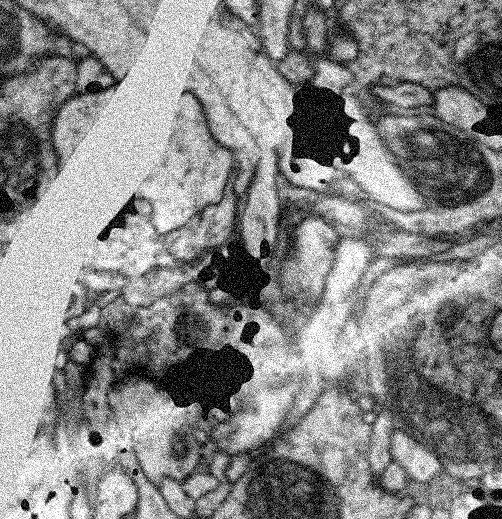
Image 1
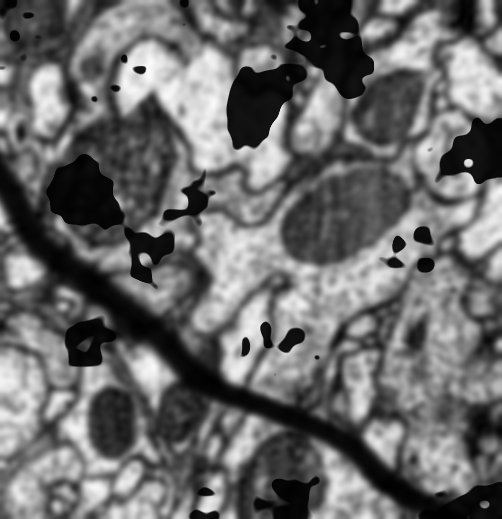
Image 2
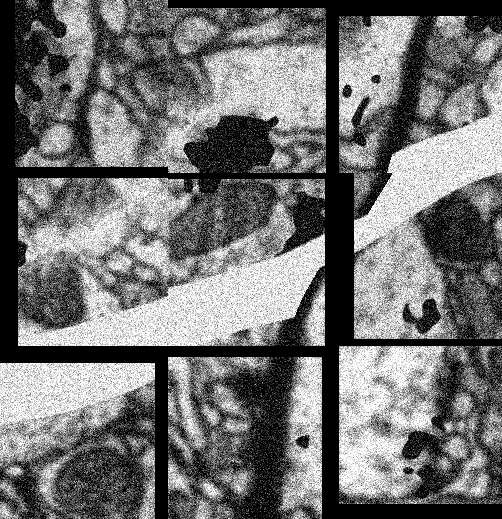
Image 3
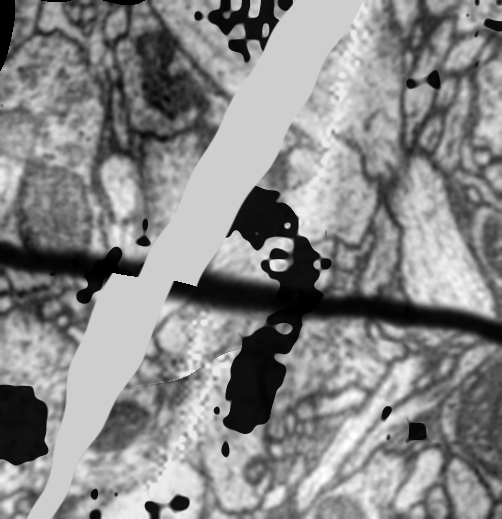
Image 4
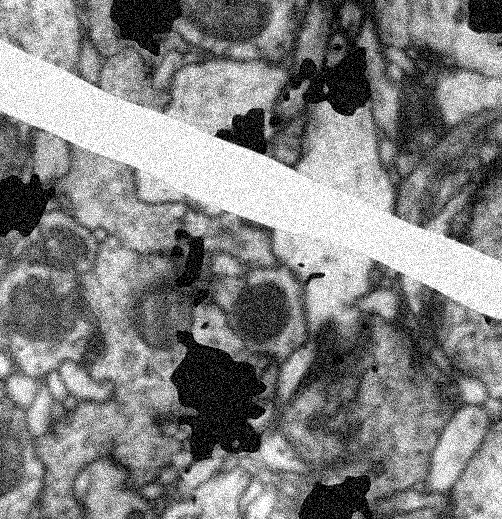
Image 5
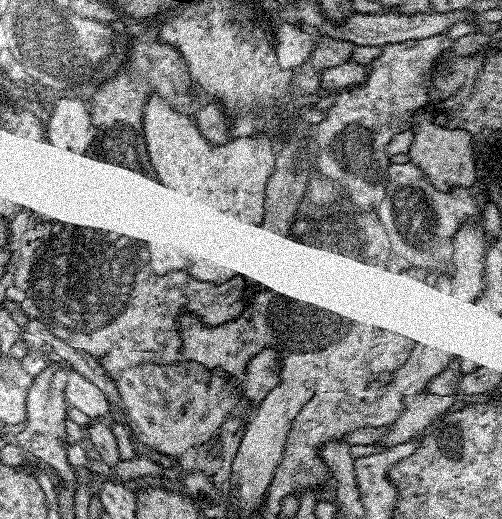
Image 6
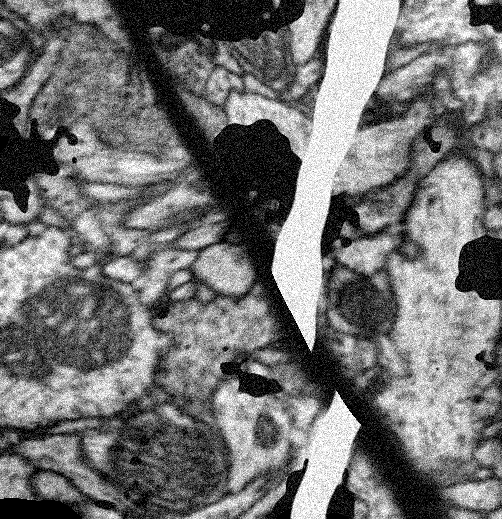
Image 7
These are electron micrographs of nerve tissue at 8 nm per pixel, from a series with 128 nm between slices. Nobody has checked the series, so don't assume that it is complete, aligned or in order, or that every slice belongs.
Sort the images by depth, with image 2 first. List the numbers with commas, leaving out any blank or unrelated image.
2, 6, 1, 4, 5, 7, 3

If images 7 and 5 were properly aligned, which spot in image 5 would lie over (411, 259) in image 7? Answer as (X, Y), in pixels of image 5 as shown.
(293, 258)

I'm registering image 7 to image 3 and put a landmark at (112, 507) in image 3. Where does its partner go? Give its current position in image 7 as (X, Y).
(195, 491)

